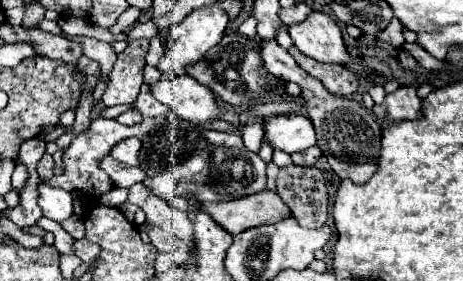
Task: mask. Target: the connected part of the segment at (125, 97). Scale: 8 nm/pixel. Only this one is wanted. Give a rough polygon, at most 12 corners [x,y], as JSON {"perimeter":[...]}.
{"perimeter":[[149,39],[117,55],[103,103],[131,105],[143,85]]}

